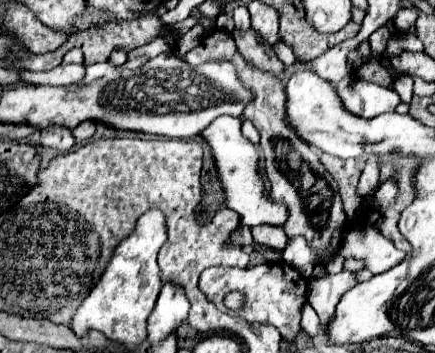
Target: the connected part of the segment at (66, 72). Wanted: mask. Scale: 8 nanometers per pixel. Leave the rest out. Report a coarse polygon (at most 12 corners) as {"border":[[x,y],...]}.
{"border":[[58,65],[44,73],[20,71],[26,83],[64,85],[82,79],[84,65]]}

